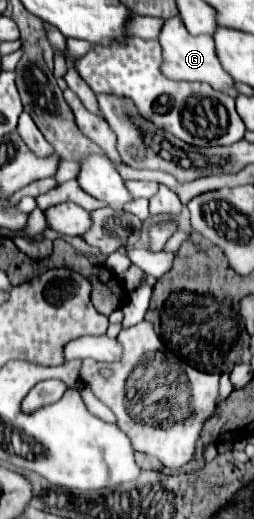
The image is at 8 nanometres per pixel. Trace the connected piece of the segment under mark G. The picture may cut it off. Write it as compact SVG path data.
M172 17L164 23L162 33L160 33L160 45L162 45L162 55L164 55L164 65L162 71L166 77L176 79L176 81L200 81L200 83L208 83L212 89L228 95L228 97L238 97L238 89L236 89L236 81L228 75L228 71L224 71L218 55L216 55L216 47L214 47L214 39L210 35L190 35L182 23L180 17Z

